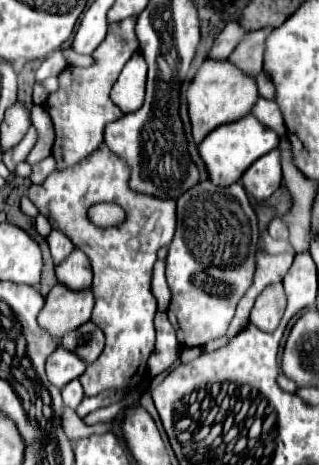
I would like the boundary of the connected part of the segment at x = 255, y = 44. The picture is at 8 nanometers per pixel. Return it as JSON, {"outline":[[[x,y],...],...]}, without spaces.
{"outline":[[[271,28],[249,32],[239,42],[239,46],[231,52],[231,56],[227,60],[231,64],[239,66],[239,70],[245,72],[247,76],[253,74],[253,78],[255,78],[263,68],[263,46],[265,46],[265,38],[269,32],[271,32]]]}

